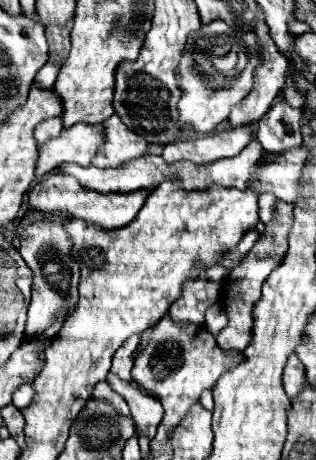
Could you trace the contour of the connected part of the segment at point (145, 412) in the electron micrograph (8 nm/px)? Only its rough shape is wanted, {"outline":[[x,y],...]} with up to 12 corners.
{"outline":[[108,376],[124,396],[138,430],[150,440],[162,422],[162,404],[128,382]]}

